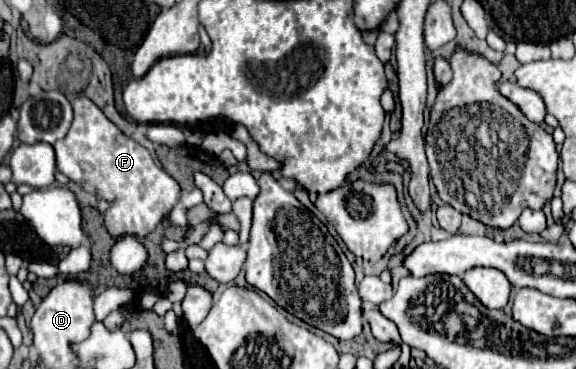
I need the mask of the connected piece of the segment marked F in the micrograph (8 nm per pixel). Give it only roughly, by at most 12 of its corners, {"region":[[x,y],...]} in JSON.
{"region":[[91,99],[53,145],[57,169],[113,201],[105,229],[143,239],[177,181]]}

